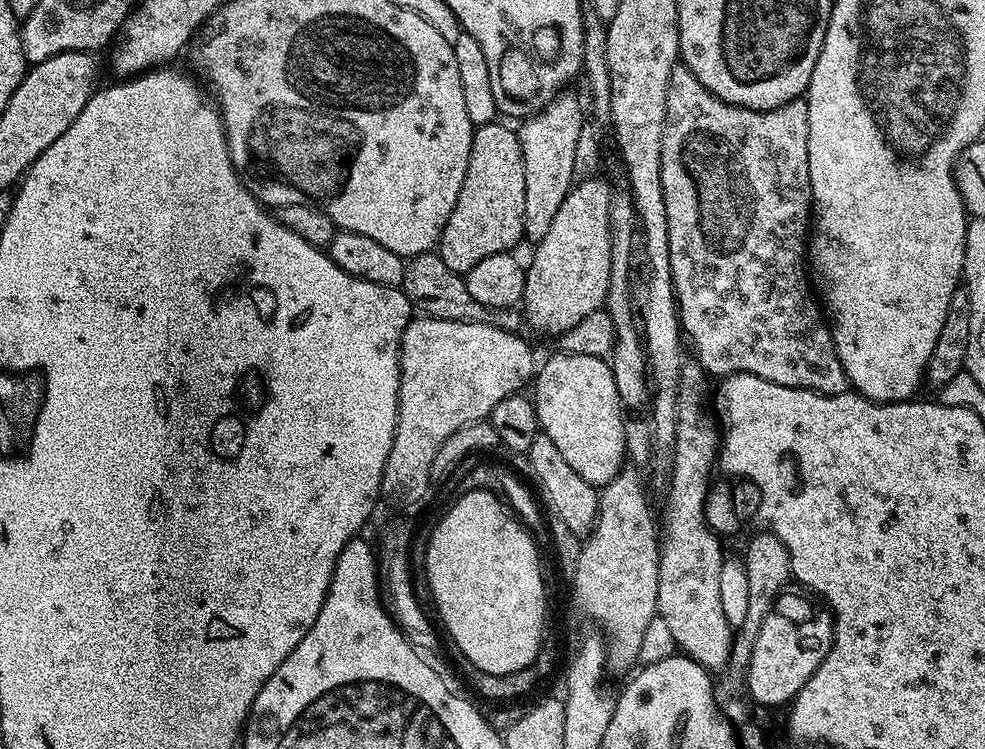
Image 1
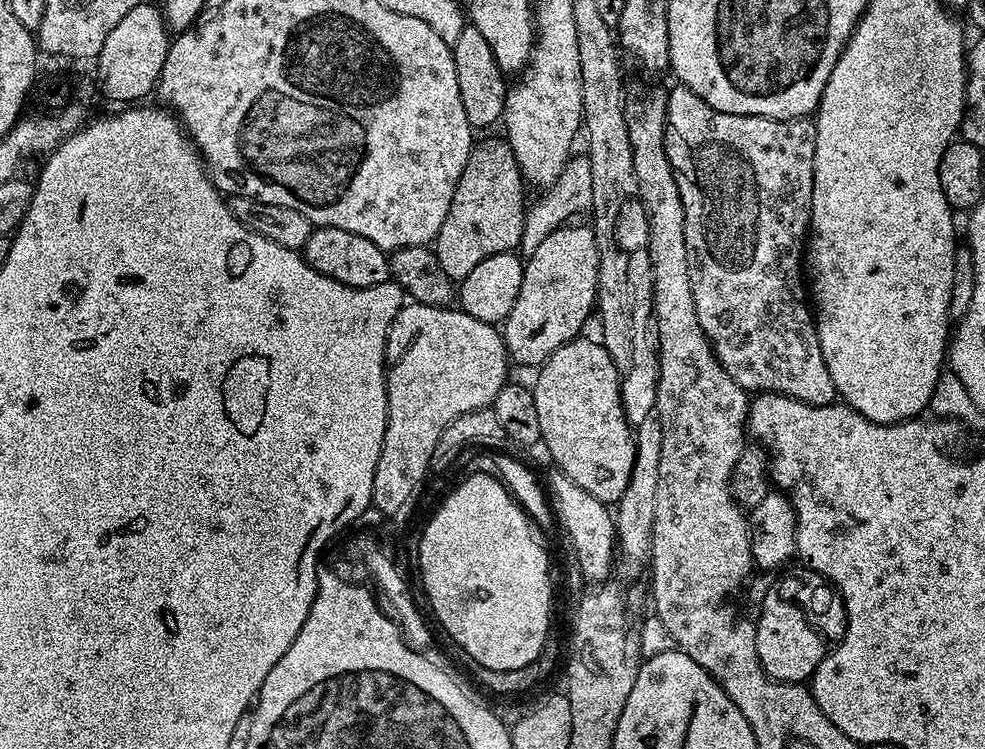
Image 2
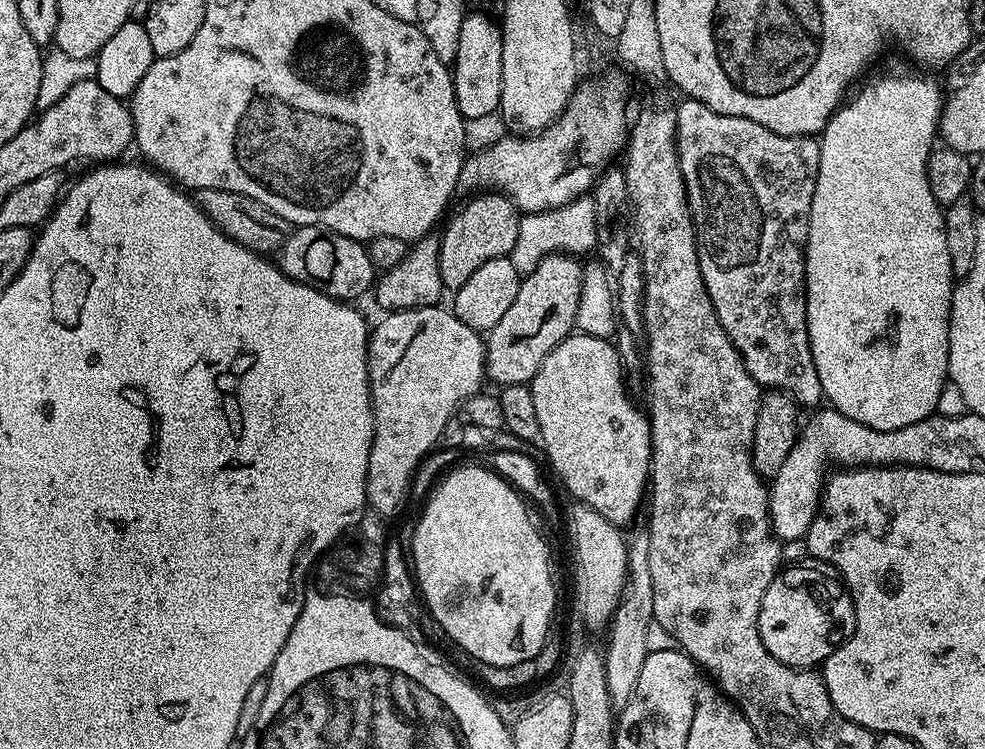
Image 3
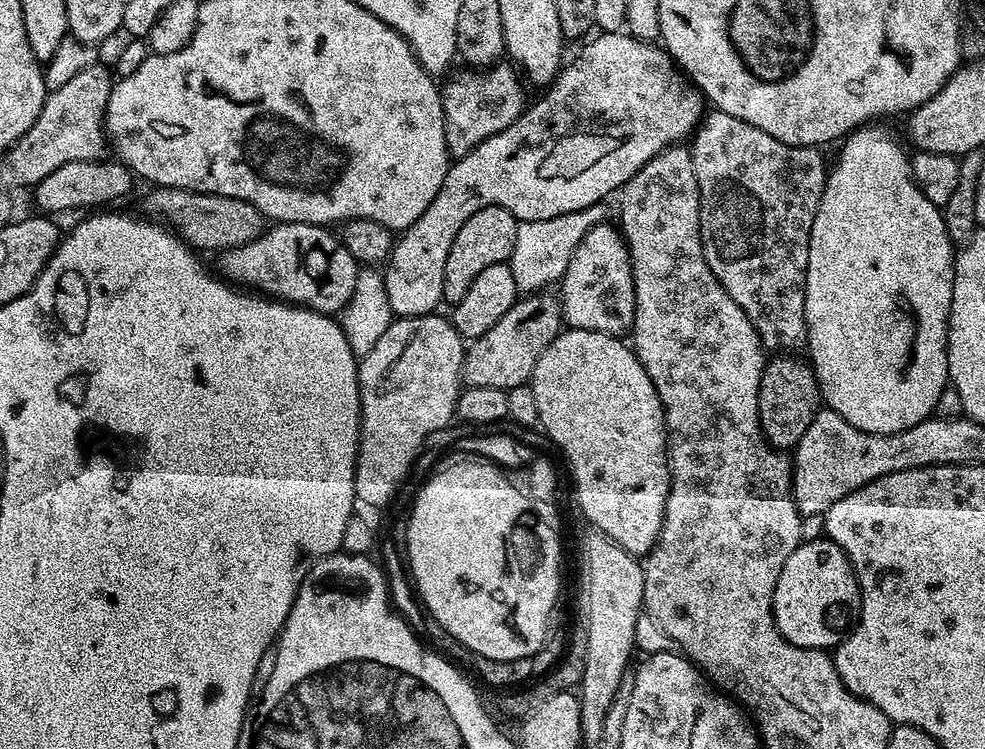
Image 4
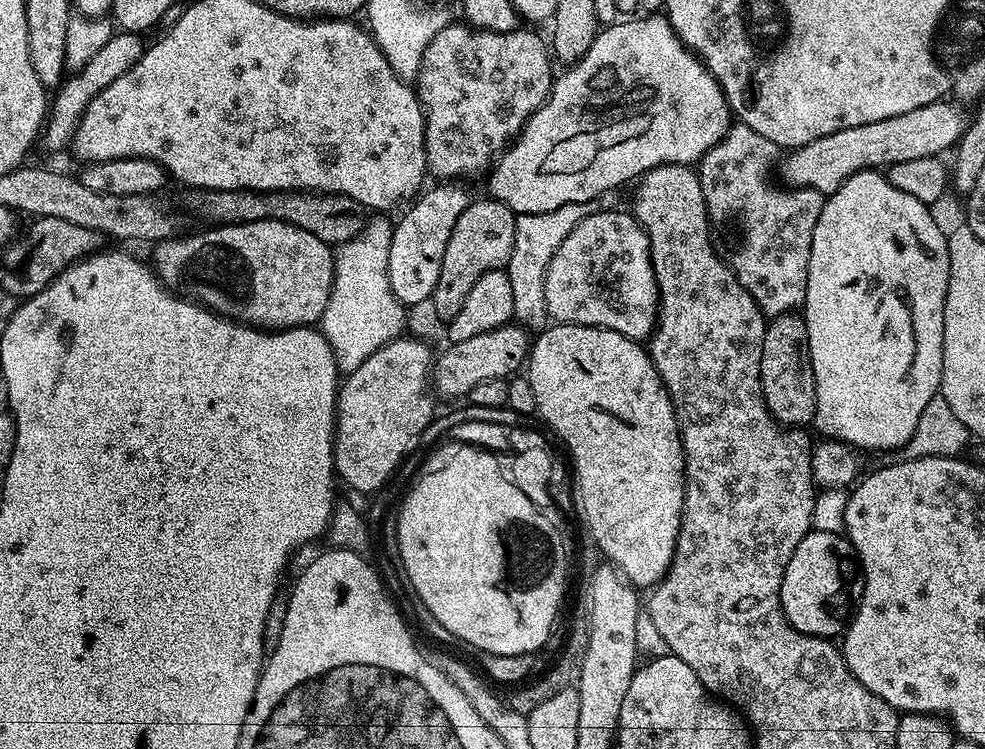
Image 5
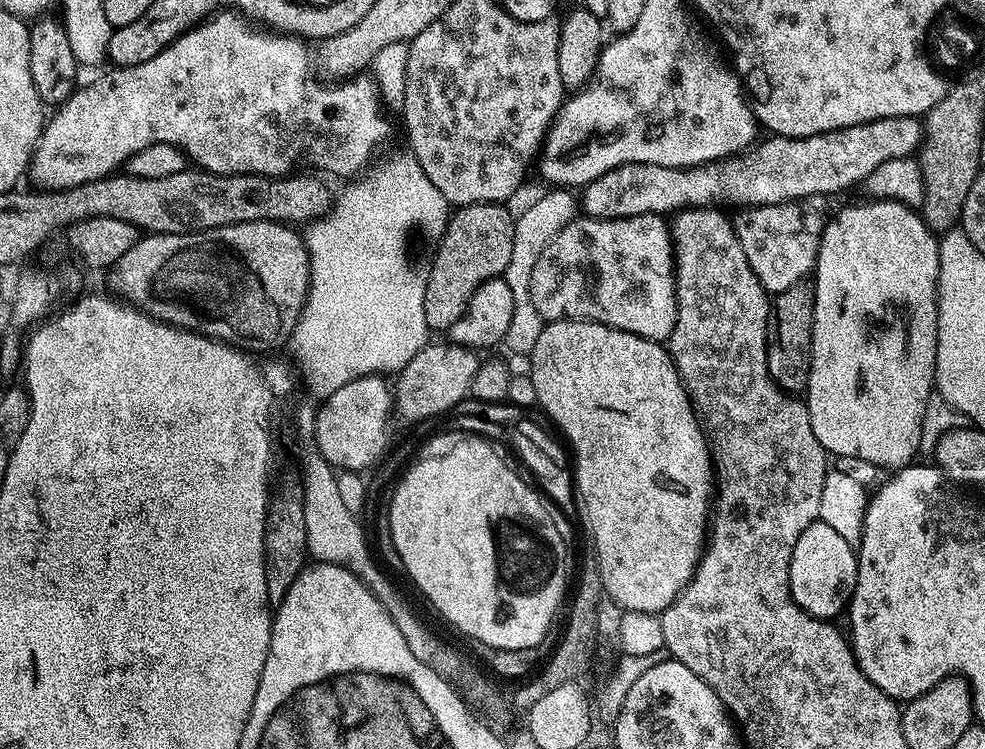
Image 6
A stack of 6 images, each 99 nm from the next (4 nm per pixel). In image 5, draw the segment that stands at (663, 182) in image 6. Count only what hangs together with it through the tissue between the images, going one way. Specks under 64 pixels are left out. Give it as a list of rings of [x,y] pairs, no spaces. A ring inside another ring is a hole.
[[[947,99],[938,100],[934,104],[918,106],[918,110],[909,110],[909,112],[906,114],[898,114],[894,118],[882,118],[882,122],[866,122],[866,126],[850,126],[849,128],[843,128],[834,134],[826,134],[826,138],[818,138],[806,146],[802,146],[801,148],[793,148],[787,153],[787,155],[783,157],[782,160],[782,172],[784,168],[783,183],[793,188],[816,188],[820,192],[831,194],[838,190],[838,186],[842,186],[846,182],[846,178],[850,178],[859,172],[866,172],[869,170],[887,170],[898,162],[910,162],[913,160],[913,158],[930,158],[931,156],[943,157],[945,155],[944,151],[946,151],[947,148],[952,150],[957,147],[957,144],[960,141],[960,137],[963,135],[966,127],[966,116],[964,118],[964,112],[962,109],[960,109],[963,107],[961,107],[961,105],[956,102],[951,102],[952,104],[948,103],[949,101]]]

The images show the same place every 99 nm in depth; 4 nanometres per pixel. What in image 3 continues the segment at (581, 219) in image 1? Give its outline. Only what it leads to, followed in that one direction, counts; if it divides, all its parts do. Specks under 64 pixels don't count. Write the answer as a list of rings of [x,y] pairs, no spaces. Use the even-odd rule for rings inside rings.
[[[557,254],[547,256],[540,262],[534,271],[520,282],[518,295],[514,297],[514,303],[510,310],[506,310],[505,316],[498,321],[486,334],[486,347],[484,350],[484,366],[489,381],[493,380],[496,386],[506,384],[527,384],[531,385],[532,379],[538,374],[546,354],[554,350],[567,338],[573,335],[576,328],[576,315],[578,314],[578,298],[584,281],[584,269],[581,261],[572,254]]]

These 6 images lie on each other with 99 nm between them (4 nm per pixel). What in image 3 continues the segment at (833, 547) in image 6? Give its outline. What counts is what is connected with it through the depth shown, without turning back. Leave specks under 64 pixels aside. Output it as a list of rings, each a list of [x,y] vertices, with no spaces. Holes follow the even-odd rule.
[[[805,558],[799,563],[789,563],[787,567],[776,573],[774,582],[766,590],[766,598],[762,598],[762,610],[758,614],[758,630],[766,650],[791,668],[815,669],[823,665],[824,659],[839,644],[844,644],[850,638],[850,634],[856,625],[856,611],[852,595],[849,594],[844,578],[840,571],[825,560]]]

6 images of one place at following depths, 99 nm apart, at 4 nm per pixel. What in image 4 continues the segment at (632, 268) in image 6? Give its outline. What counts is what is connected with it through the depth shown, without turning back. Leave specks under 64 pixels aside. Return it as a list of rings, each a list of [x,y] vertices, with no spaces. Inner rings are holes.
[[[605,222],[602,224],[595,224],[586,234],[586,238],[582,238],[582,242],[578,242],[578,246],[574,250],[574,254],[570,258],[570,266],[562,269],[561,280],[558,280],[558,288],[560,284],[560,292],[558,291],[558,299],[562,305],[562,320],[568,328],[581,328],[582,330],[594,330],[595,332],[605,332],[611,336],[620,336],[627,333],[631,329],[634,322],[634,314],[636,313],[636,291],[634,290],[634,278],[632,277],[632,259],[628,256],[627,243],[619,229],[611,223]]]

